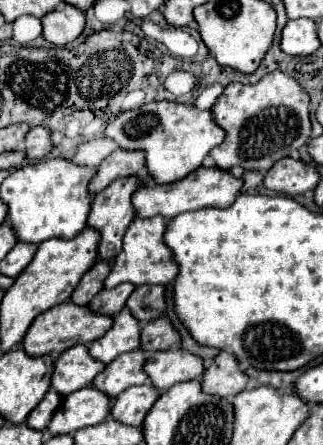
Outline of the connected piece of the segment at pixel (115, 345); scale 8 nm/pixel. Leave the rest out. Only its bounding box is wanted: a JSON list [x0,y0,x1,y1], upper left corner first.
[90,307,140,363]

